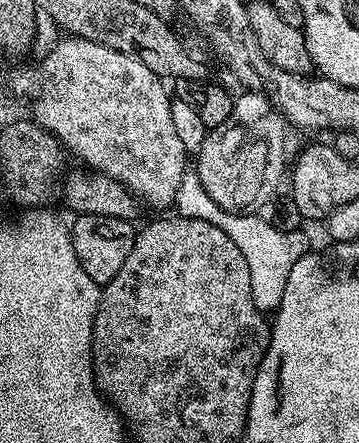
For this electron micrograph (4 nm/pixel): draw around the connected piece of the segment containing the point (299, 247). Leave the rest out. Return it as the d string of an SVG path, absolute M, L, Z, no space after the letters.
M194 171L183 174L180 191L176 191L174 205L181 216L212 223L220 227L220 231L224 231L224 235L228 235L232 243L236 243L236 247L240 249L240 255L244 255L244 263L248 263L252 299L256 307L263 311L277 310L280 299L284 299L284 287L288 283L288 275L292 272L292 267L308 252L303 230L301 228L282 229L265 216L253 217L253 212L250 211L222 210L209 198L208 191L201 185L198 174Z

